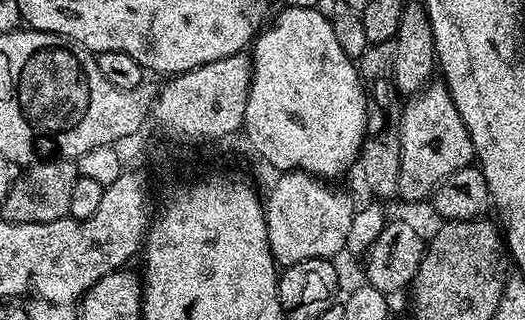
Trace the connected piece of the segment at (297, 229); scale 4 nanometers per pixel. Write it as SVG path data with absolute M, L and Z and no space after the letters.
M291 170L289 172L282 172L277 175L278 179L274 182L274 187L270 190L270 195L265 195L264 205L266 208L266 223L268 224L268 244L272 248L272 256L279 267L285 268L292 264L300 264L300 260L312 260L313 258L329 258L331 260L337 259L337 254L340 255L346 249L346 241L348 240L348 228L352 224L352 216L356 209L356 202L353 202L348 195L342 190L337 190L337 185L327 184L323 179L316 178L312 174L306 174L302 170Z

